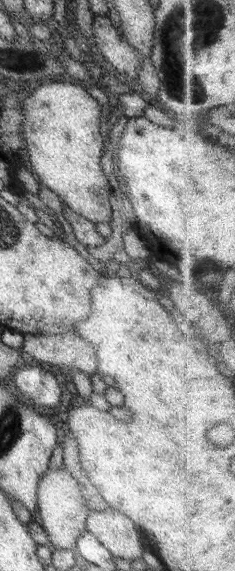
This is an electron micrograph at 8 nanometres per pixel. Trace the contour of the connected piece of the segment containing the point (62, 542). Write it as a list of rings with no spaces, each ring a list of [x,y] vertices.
[[[63,465],[59,469],[48,467],[45,473],[41,474],[36,489],[36,506],[39,509],[41,527],[46,531],[52,545],[50,549],[75,546],[77,538],[86,530],[86,517],[91,510],[87,508],[77,482]]]

